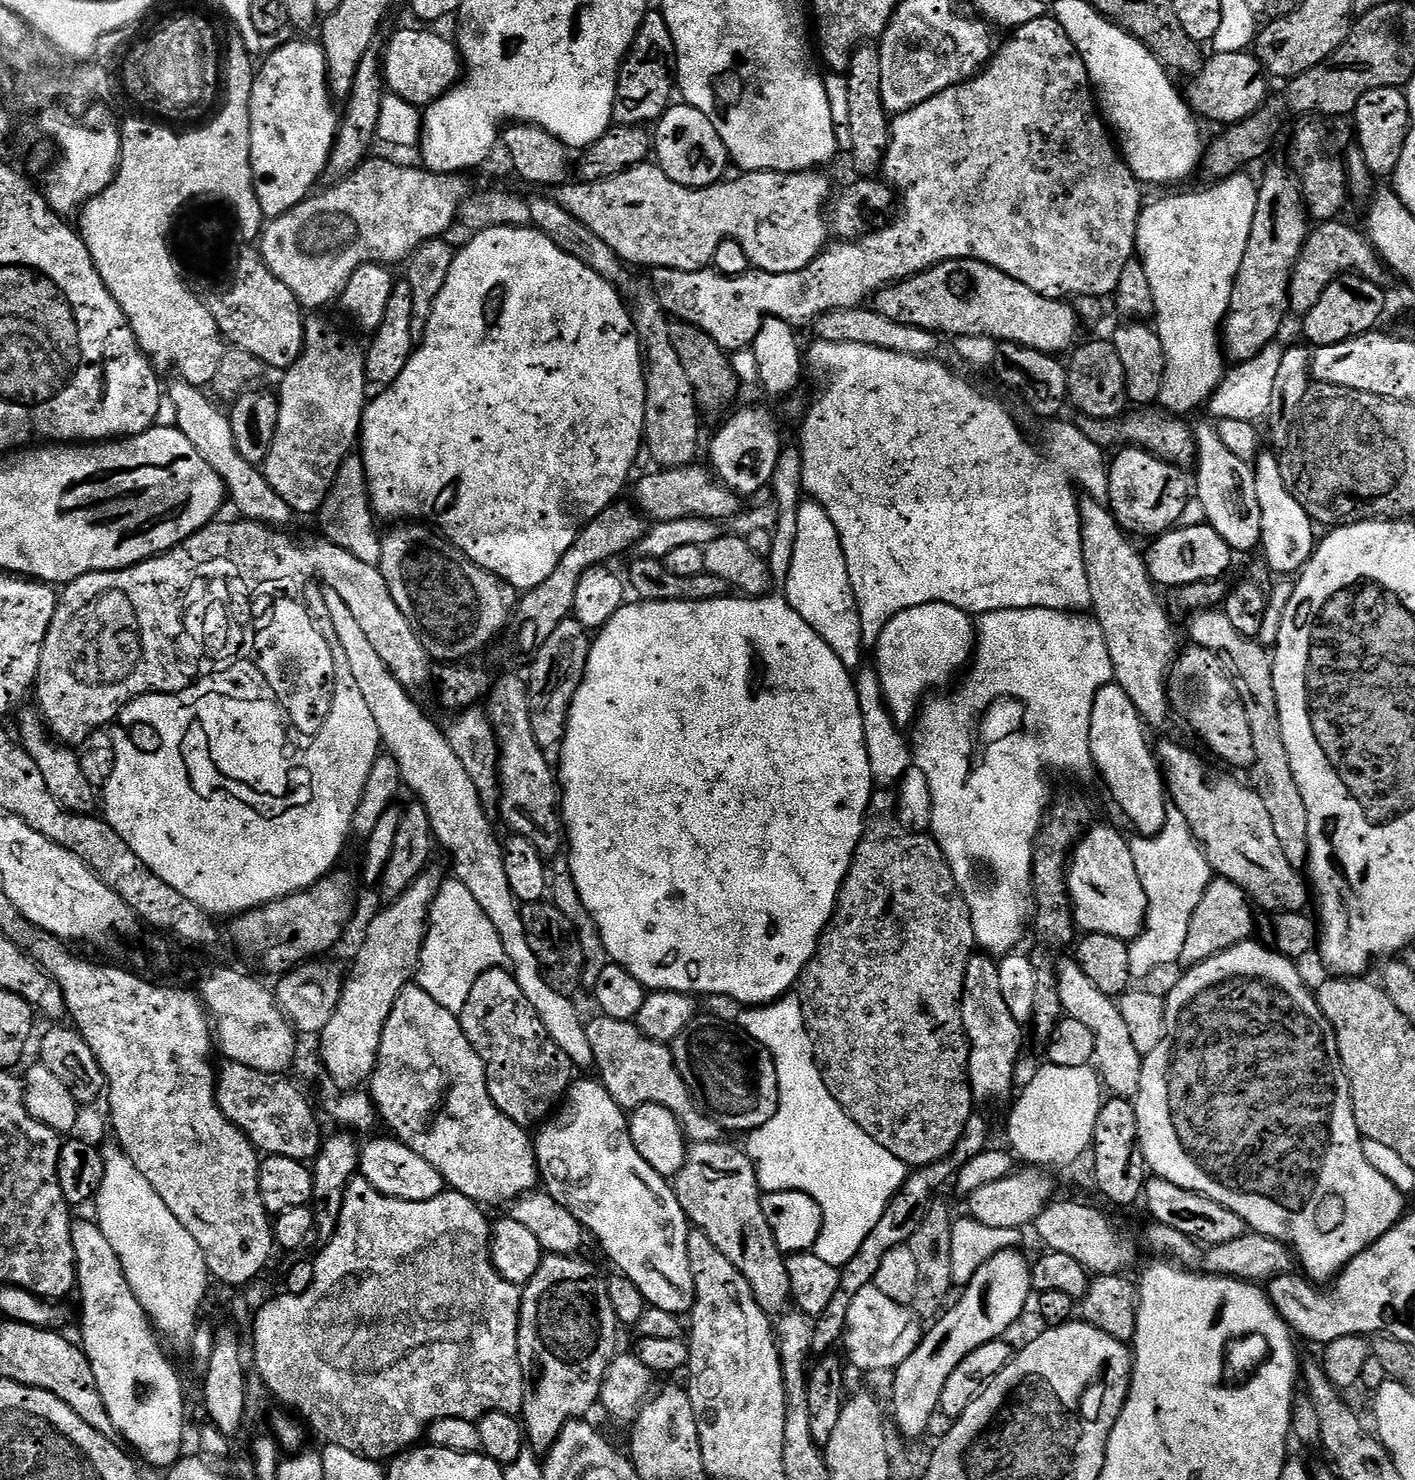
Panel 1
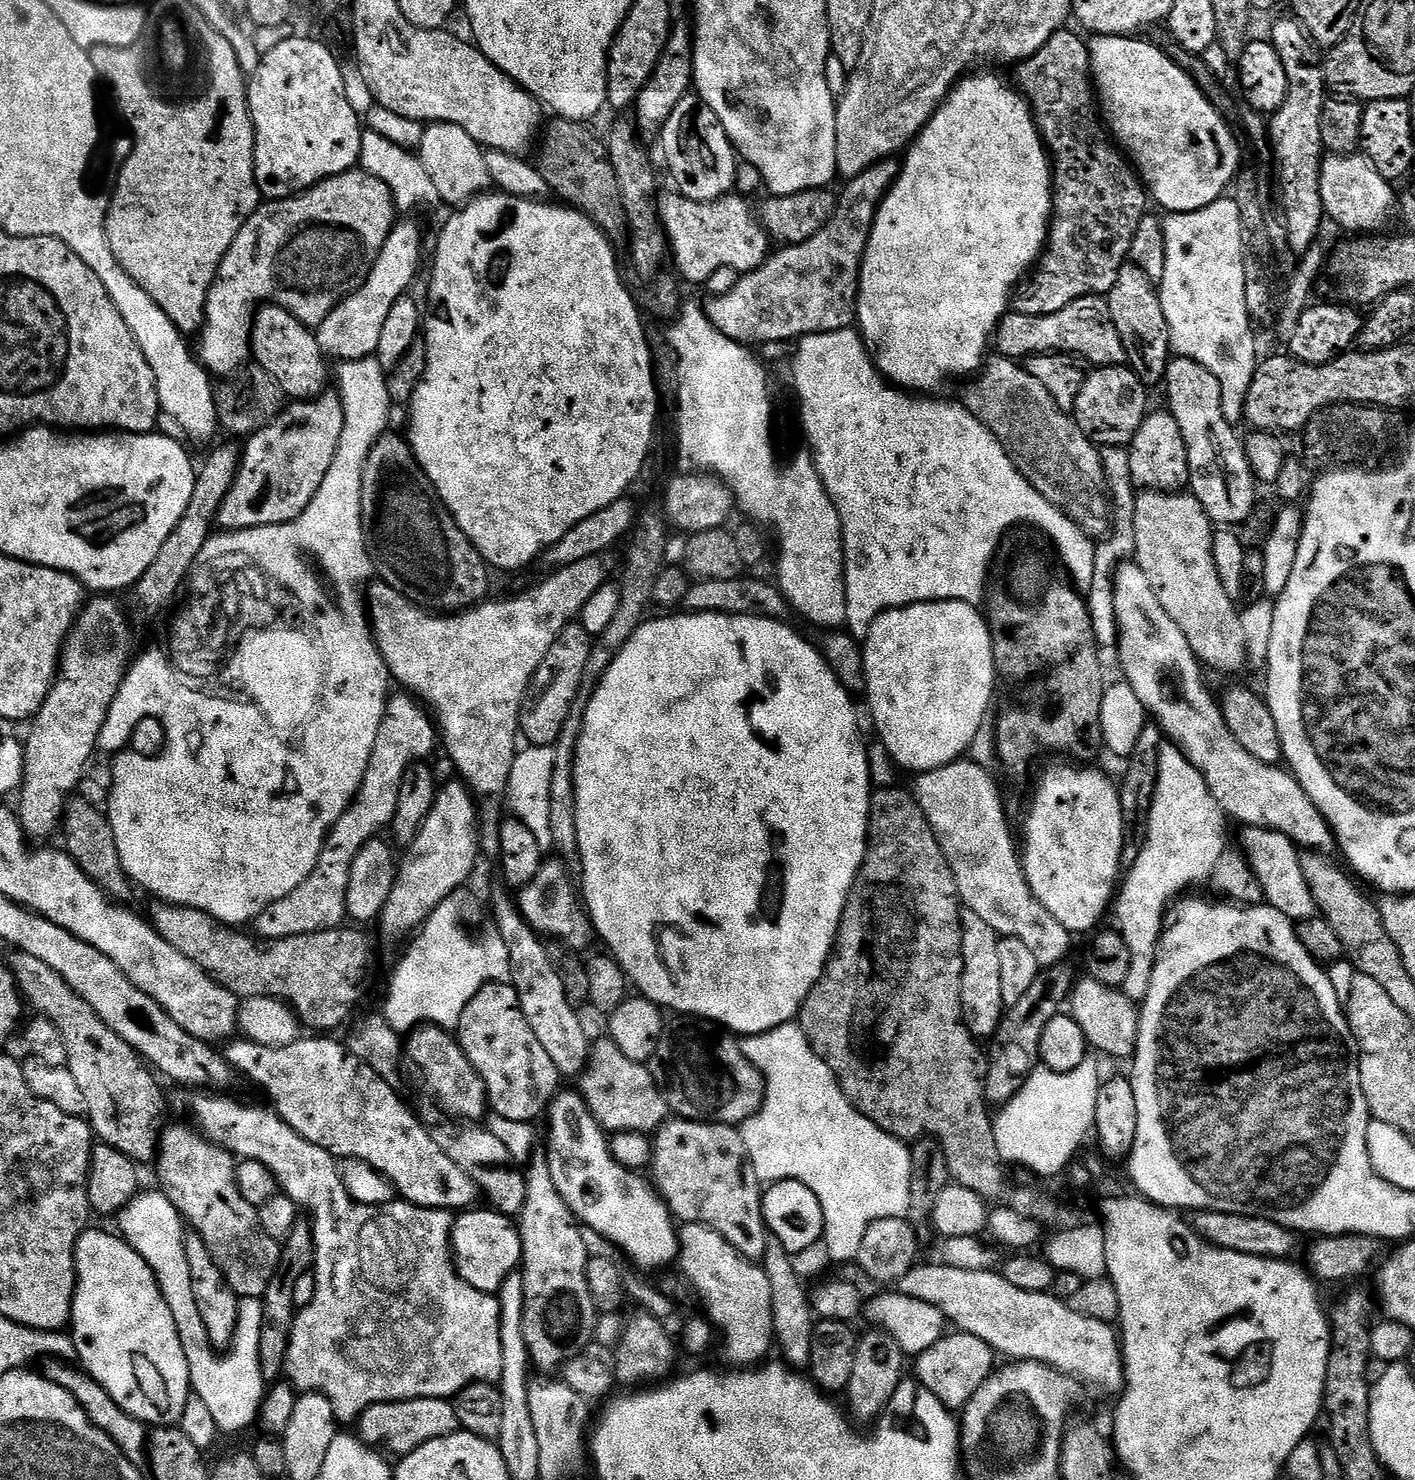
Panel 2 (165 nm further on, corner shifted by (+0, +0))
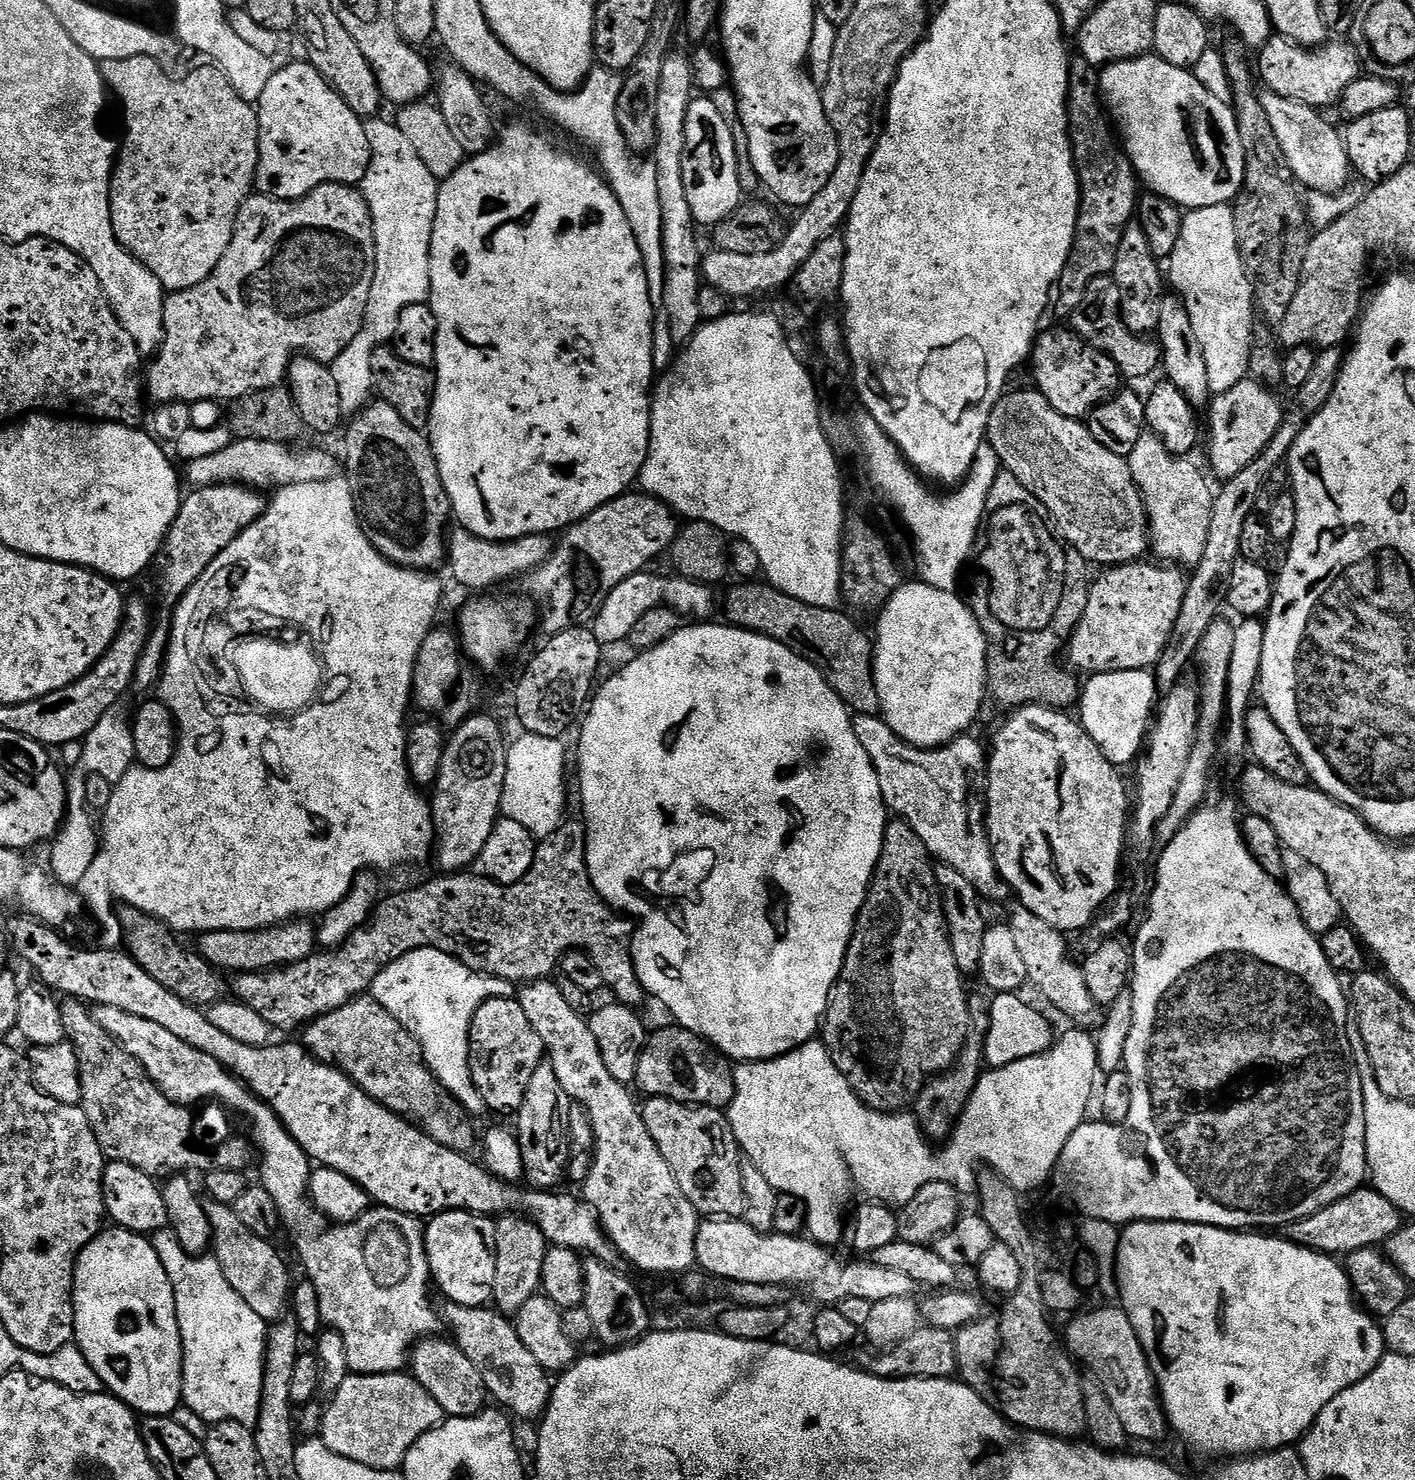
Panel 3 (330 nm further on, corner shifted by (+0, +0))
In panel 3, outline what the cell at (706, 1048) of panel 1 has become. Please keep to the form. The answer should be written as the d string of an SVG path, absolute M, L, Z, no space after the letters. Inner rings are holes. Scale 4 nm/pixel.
M671 1026L672 1028L660 1028L656 1033L649 1035L647 1037L646 1043L643 1050L640 1052L640 1058L638 1060L638 1070L636 1071L636 1083L635 1087L637 1089L641 1088L645 1093L645 1097L651 1098L653 1096L661 1096L667 1100L673 1100L679 1104L694 1104L697 1106L703 1106L705 1108L719 1108L721 1110L727 1109L728 1105L732 1103L734 1094L736 1093L736 1082L735 1079L730 1075L730 1068L728 1072L728 1064L730 1065L729 1057L725 1056L723 1052L714 1044L708 1043L708 1041L703 1040L698 1034L694 1034L690 1030L681 1028L679 1026Z

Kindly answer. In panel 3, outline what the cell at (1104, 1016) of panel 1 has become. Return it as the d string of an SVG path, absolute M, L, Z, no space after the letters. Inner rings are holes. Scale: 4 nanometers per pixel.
M853 715L852 725L854 734L858 734L858 742L862 742L862 750L866 750L870 762L874 762L878 786L882 786L882 798L889 813L911 826L928 848L928 855L939 863L954 866L954 870L963 874L985 901L1002 899L1006 885L996 868L996 854L986 823L988 757L985 745L983 748L972 734L963 734L940 748L915 748L900 738L880 716Z

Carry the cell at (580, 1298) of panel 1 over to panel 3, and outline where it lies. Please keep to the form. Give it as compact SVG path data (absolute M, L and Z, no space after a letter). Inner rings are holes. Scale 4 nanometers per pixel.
M547 1062L540 1064L530 1080L526 1098L522 1098L520 1111L514 1116L516 1140L522 1150L523 1179L529 1180L533 1189L556 1190L563 1185L560 1183L565 1183L568 1165L574 1155L568 1135L573 1111L572 1099L566 1090L562 1090L562 1082L558 1082L558 1074L554 1074L552 1065Z

